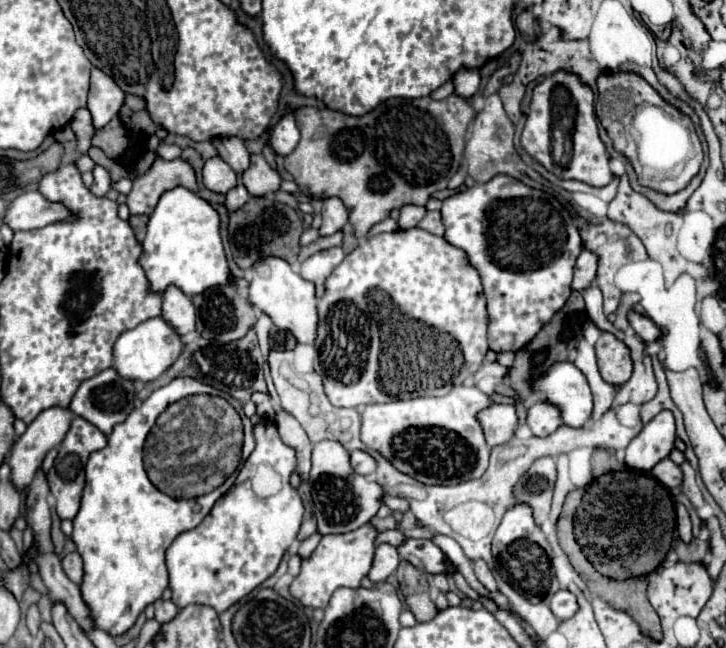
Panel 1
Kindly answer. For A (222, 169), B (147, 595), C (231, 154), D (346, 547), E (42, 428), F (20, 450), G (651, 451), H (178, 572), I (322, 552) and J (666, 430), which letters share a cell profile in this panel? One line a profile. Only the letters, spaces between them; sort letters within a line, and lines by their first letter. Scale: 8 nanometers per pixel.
A
B
C
D I
E F
G J
H

